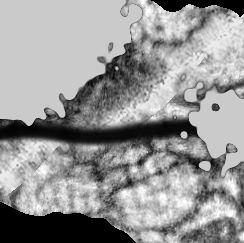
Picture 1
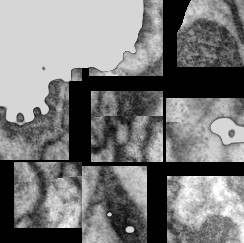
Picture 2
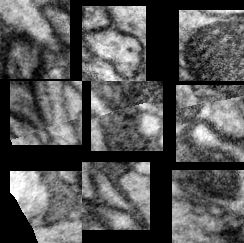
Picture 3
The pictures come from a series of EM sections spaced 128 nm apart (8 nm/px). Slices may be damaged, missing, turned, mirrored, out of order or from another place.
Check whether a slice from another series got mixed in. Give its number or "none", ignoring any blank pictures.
none

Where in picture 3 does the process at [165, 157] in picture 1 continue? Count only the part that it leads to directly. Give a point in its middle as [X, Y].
[94, 19]

